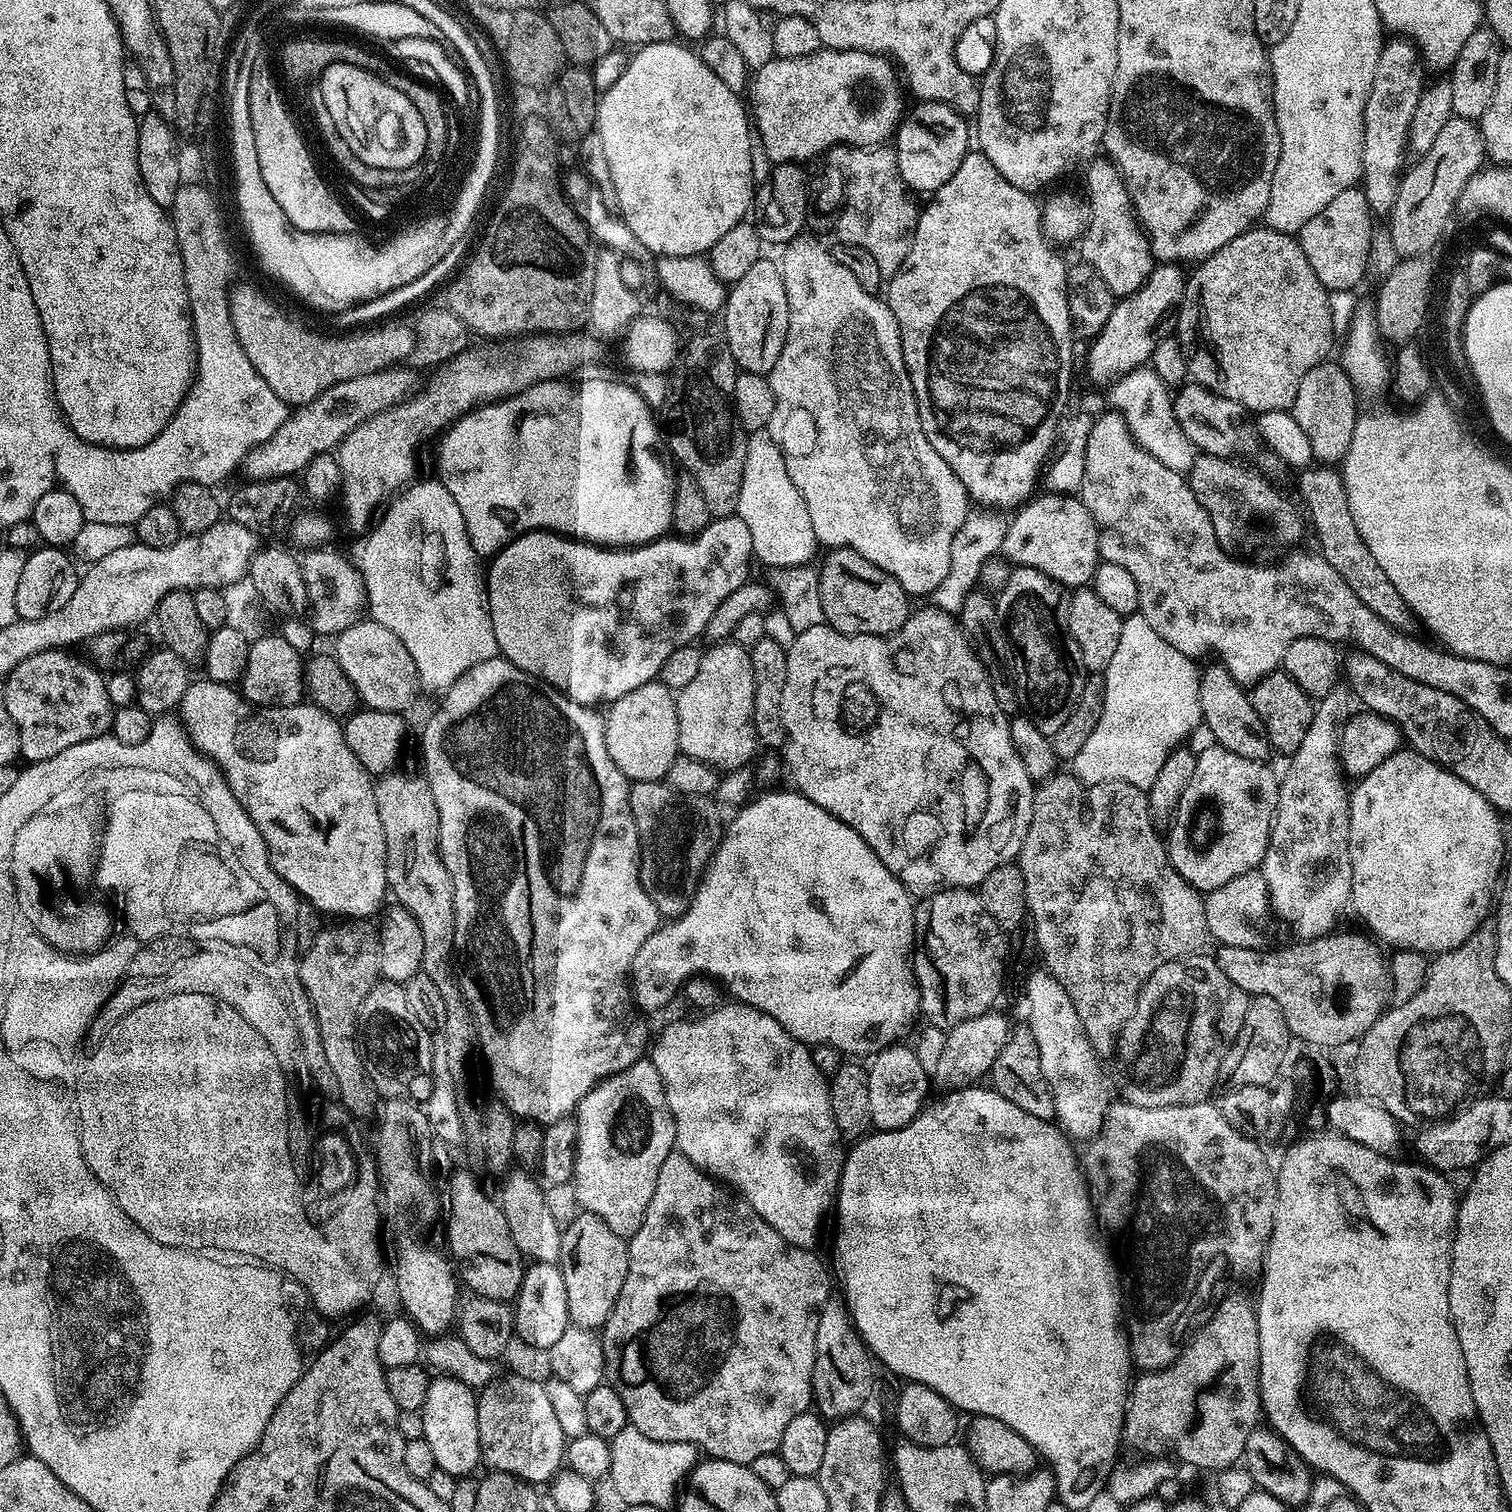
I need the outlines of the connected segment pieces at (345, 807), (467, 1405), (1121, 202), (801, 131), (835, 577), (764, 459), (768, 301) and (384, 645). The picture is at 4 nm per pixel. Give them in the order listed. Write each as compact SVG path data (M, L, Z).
M207 678L193 679L189 683L184 697L179 702L179 712L178 720L183 725L185 732L188 733L192 745L224 773L224 781L230 786L234 798L238 798L242 810L246 810L250 822L254 822L254 826L258 826L258 834L262 834L262 838L266 842L270 866L296 891L297 897L303 898L307 903L314 905L321 914L333 912L336 918L372 918L376 911L377 915L385 903L385 901L383 902L384 896L386 897L388 892L388 879L386 878L386 866L384 865L386 838L382 830L382 818L378 818L374 777L371 772L365 770L362 762L358 762L358 758L354 758L354 750L350 750L350 746L346 746L341 721L337 717L331 716L326 710L320 709L313 702L255 708L244 699L235 687L220 684L216 680Z
M447 1374L429 1379L424 1398L424 1407L419 1414L422 1418L423 1440L430 1442L436 1467L446 1470L454 1477L465 1477L475 1473L476 1464L481 1463L480 1443L478 1442L477 1393L471 1387Z
M1096 158L1087 165L1084 184L1088 187L1088 227L1078 240L1079 259L1102 276L1116 298L1134 294L1152 273L1154 257L1148 234L1136 218L1136 210L1124 185L1120 169L1107 158Z
M822 46L814 54L806 54L802 58L768 58L757 72L755 69L750 80L750 92L751 88L750 116L773 165L800 164L804 160L812 160L819 152L820 155L827 153L835 144L850 144L854 148L883 145L893 139L906 112L906 88L898 75L897 65L879 52Z
M834 548L827 555L818 565L820 596L822 614L834 630L847 636L888 636L908 621L910 597L886 570L849 548Z
M759 428L757 432L747 433L747 437L742 490L735 515L740 516L750 530L755 559L769 568L807 565L813 561L820 543L810 523L805 499L790 480L785 456L767 429Z
M762 258L754 262L754 266L746 270L746 275L727 289L723 316L722 339L730 350L733 365L741 372L753 372L759 376L771 373L778 362L778 354L782 354L788 329L786 286L775 259Z
M362 618L354 626L342 630L335 637L334 644L334 657L353 683L359 699L371 711L407 713L407 708L416 696L418 677L414 660L398 634L386 630L386 626L374 619Z

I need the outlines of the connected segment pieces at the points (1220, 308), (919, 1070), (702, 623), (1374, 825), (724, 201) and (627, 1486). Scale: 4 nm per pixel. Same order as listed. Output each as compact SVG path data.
M1253 226L1248 231L1243 232L1238 238L1234 238L1230 242L1226 242L1226 246L1222 246L1217 252L1206 257L1205 260L1199 261L1195 265L1200 272L1200 282L1204 282L1204 294L1200 294L1198 298L1198 316L1210 316L1210 314L1244 314L1244 350L1240 354L1234 354L1232 364L1228 364L1228 358L1224 358L1224 378L1228 380L1226 386L1226 394L1221 394L1222 398L1230 398L1234 402L1238 402L1245 410L1252 414L1261 412L1269 412L1270 410L1288 410L1291 409L1295 395L1298 391L1298 384L1305 377L1306 372L1325 363L1329 359L1328 356L1332 352L1332 304L1328 301L1330 297L1329 289L1322 286L1322 282L1318 282L1318 274L1314 274L1314 269L1310 267L1310 262L1306 262L1306 254L1302 250L1299 239L1295 235L1279 232L1267 226Z
M897 1042L891 1048L883 1048L881 1052L875 1053L871 1057L870 1063L867 1065L872 1128L881 1132L898 1130L902 1126L906 1126L920 1113L920 1109L925 1107L926 1101L929 1099L929 1069L921 1067L915 1047L903 1048L904 1046L903 1043Z
M525 532L522 536L517 536L511 540L509 544L503 545L500 551L495 556L491 557L490 563L486 568L486 587L488 590L488 613L490 614L490 622L494 626L494 638L496 639L499 648L499 655L505 660L509 660L514 666L518 666L523 672L529 672L534 677L544 681L546 684L551 684L553 688L557 688L559 692L565 692L570 699L579 704L589 706L607 705L609 702L622 698L622 694L630 694L630 690L638 690L638 686L650 683L651 680L657 679L660 675L660 670L666 658L670 658L670 654L674 654L674 650L679 648L689 647L696 639L699 641L704 634L704 628L710 622L710 618L714 614L714 610L718 610L718 606L722 606L722 602L726 602L726 598L730 598L730 594L734 594L734 590L740 587L732 584L732 580L728 580L728 584L724 584L724 576L732 576L732 572L704 572L704 548L708 548L708 544L697 544L694 538L684 538L681 544L663 544L660 539L653 540L650 544L641 544L639 548L630 548L627 550L617 550L614 548L605 548L594 544L585 544L575 538L561 536L554 532Z
M1401 750L1388 756L1386 762L1382 762L1374 770L1370 770L1370 774L1359 777L1357 784L1360 785L1351 789L1348 801L1348 845L1350 846L1350 866L1352 867L1351 911L1354 910L1360 915L1361 922L1365 924L1363 927L1377 941L1383 942L1385 945L1387 945L1386 943L1393 944L1393 949L1396 950L1408 949L1421 954L1439 954L1462 946L1462 942L1466 942L1466 938L1470 938L1470 934L1474 934L1474 930L1478 930L1481 922L1489 919L1490 909L1494 904L1494 893L1497 891L1502 869L1506 864L1504 861L1504 832L1500 829L1501 813L1492 807L1486 797L1478 794L1478 790L1474 790L1474 786L1462 782L1462 778L1455 776L1450 769L1442 767L1441 764L1435 764L1430 758L1411 750Z
M669 42L667 44L646 44L639 49L637 56L629 59L626 70L622 70L622 78L610 86L599 97L596 105L596 123L594 131L602 138L602 150L606 154L606 163L610 165L610 191L616 195L618 214L634 230L634 238L646 246L646 250L652 253L653 257L661 256L698 256L707 254L730 230L730 226L741 223L749 215L754 199L754 181L752 179L752 163L750 162L750 116L746 111L746 104L740 101L741 97L725 86L716 77L710 66L702 62L702 58L695 51L692 52L683 43Z
M632 1425L620 1430L615 1438L609 1441L609 1444L611 1446L611 1470L608 1479L613 1482L615 1490L627 1505L652 1505L657 1510L664 1510L671 1503L673 1505L682 1481L695 1467L698 1460L696 1445L658 1442L656 1439L647 1438Z

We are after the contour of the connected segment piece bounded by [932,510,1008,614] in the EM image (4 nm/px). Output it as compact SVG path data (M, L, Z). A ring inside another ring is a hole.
M990 510L968 512L962 526L958 528L958 533L950 542L950 570L932 593L932 599L934 599L932 602L935 607L953 614L960 612L966 594L973 591L979 583L983 564L1003 549L1008 523L1005 517L1000 516L1003 515Z

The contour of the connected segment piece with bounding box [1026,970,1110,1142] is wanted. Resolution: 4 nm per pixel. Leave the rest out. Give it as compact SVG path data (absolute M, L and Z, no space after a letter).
M1047 970L1039 971L1027 973L1029 976L1028 1020L1026 1020L1026 1024L1032 1029L1034 1042L1038 1042L1042 1074L1046 1078L1048 1088L1052 1091L1056 1107L1055 1119L1058 1121L1059 1127L1073 1141L1087 1142L1104 1129L1104 1120L1108 1117L1110 1097L1108 1097L1108 1084L1104 1081L1104 1072L1100 1069L1100 1061L1102 1060L1096 1049L1092 1047L1090 1038L1084 1033L1084 1027L1078 1018L1078 1010L1074 1010L1074 1002L1070 1002L1070 994L1066 994L1066 990L1062 990L1062 986Z

